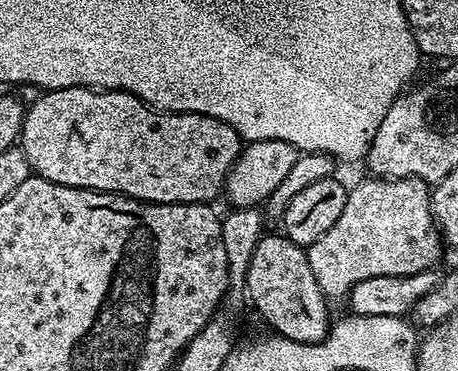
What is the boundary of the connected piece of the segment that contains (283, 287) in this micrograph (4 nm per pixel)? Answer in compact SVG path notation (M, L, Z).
M283 233L260 236L258 249L250 257L250 269L246 277L247 298L256 311L269 323L271 330L290 341L321 343L328 336L329 300L322 293L318 281L314 281L314 269L310 269L308 252L290 241Z

